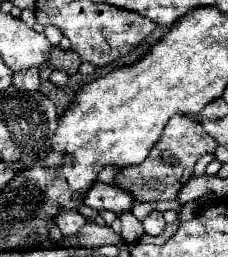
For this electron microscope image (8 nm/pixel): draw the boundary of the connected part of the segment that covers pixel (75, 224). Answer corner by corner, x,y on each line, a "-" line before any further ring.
62,211
56,217
56,225
64,235
76,235
86,225
86,217
82,217
78,211

